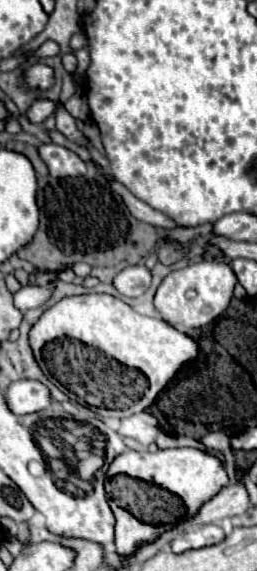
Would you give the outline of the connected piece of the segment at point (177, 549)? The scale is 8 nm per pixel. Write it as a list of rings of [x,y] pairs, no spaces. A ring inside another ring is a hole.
[[[201,525],[197,529],[191,529],[187,533],[181,533],[177,539],[171,541],[173,553],[181,555],[189,549],[201,549],[201,547],[211,547],[213,543],[221,543],[225,539],[225,531],[215,525]]]

